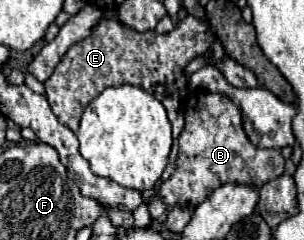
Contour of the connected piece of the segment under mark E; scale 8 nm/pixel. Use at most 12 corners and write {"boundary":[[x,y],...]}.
{"boundary":[[193,16],[169,34],[101,18],[45,92],[77,132],[103,88],[173,84],[211,48]]}

